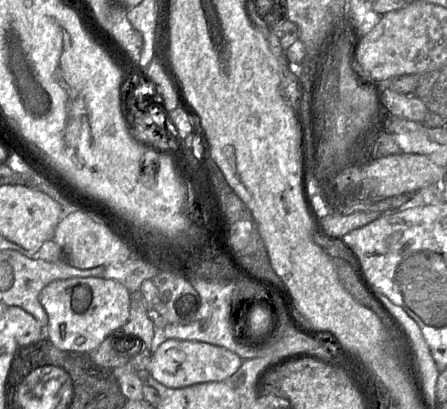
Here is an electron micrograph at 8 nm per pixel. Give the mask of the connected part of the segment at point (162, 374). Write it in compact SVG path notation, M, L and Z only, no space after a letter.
M168 339L161 343L150 359L149 373L168 388L180 389L201 383L220 382L232 376L242 365L236 353L212 344Z

